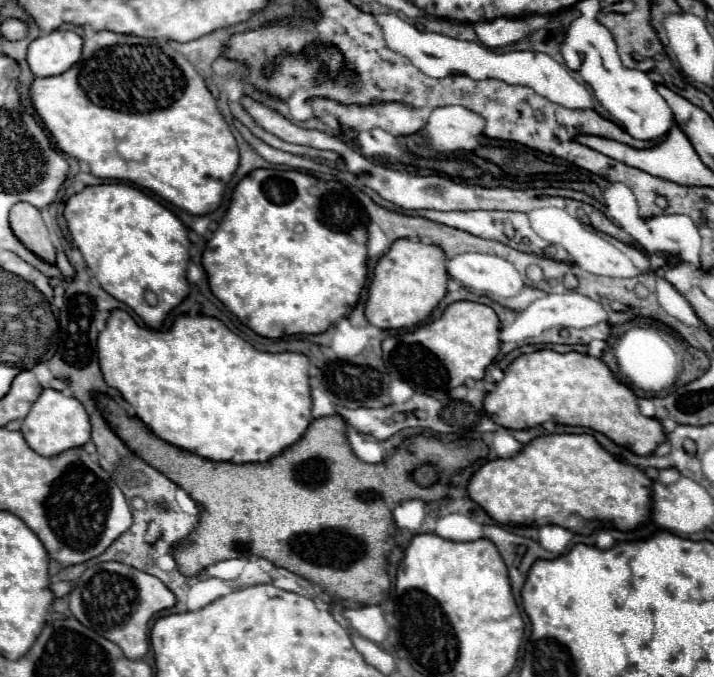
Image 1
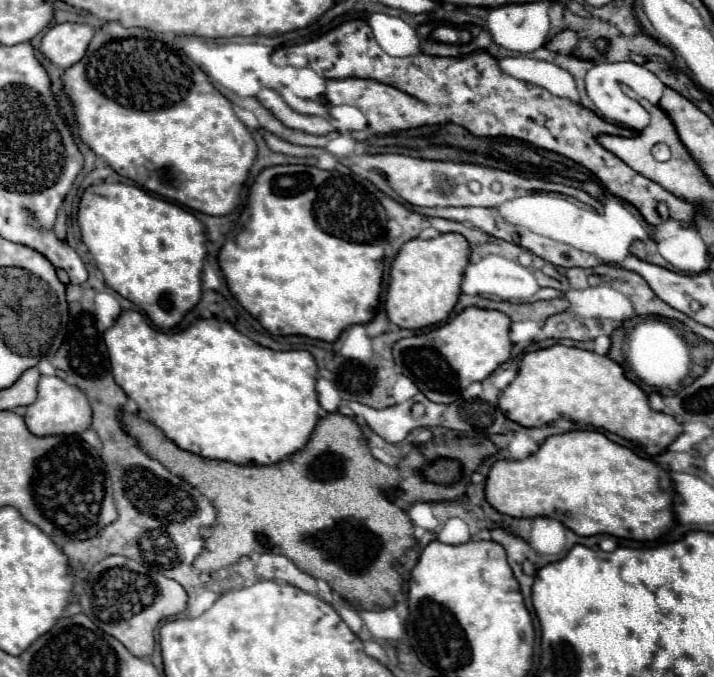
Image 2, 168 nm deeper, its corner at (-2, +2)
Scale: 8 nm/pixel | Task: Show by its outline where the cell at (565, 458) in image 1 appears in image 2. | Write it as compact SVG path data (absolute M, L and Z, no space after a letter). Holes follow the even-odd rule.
M569 431L547 437L527 459L495 461L485 483L487 503L503 515L517 519L555 517L577 535L613 535L635 541L653 541L673 525L673 483L669 475L649 459L641 459L627 447L609 441L599 431Z

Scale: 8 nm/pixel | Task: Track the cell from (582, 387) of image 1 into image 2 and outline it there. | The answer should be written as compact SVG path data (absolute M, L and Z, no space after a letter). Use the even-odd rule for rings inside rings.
M563 345L523 355L517 377L499 395L499 409L503 409L507 419L523 427L541 427L557 419L587 423L645 445L649 455L663 453L683 431L671 415L649 409L647 395L625 377L615 361L593 351Z

